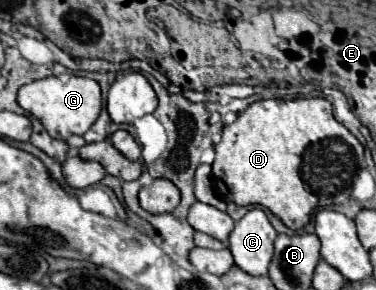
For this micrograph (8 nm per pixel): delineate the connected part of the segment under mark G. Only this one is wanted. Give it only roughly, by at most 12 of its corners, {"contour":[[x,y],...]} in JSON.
{"contour":[[44,77],[18,103],[52,137],[84,135],[102,93],[88,77]]}

